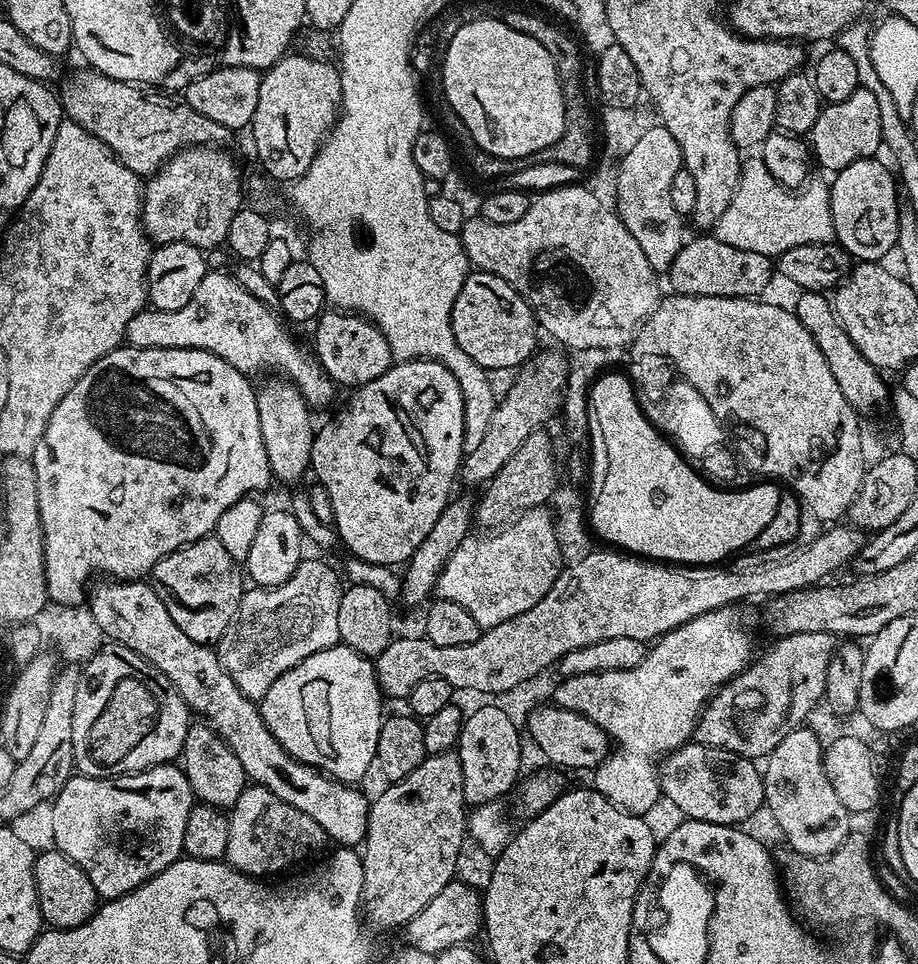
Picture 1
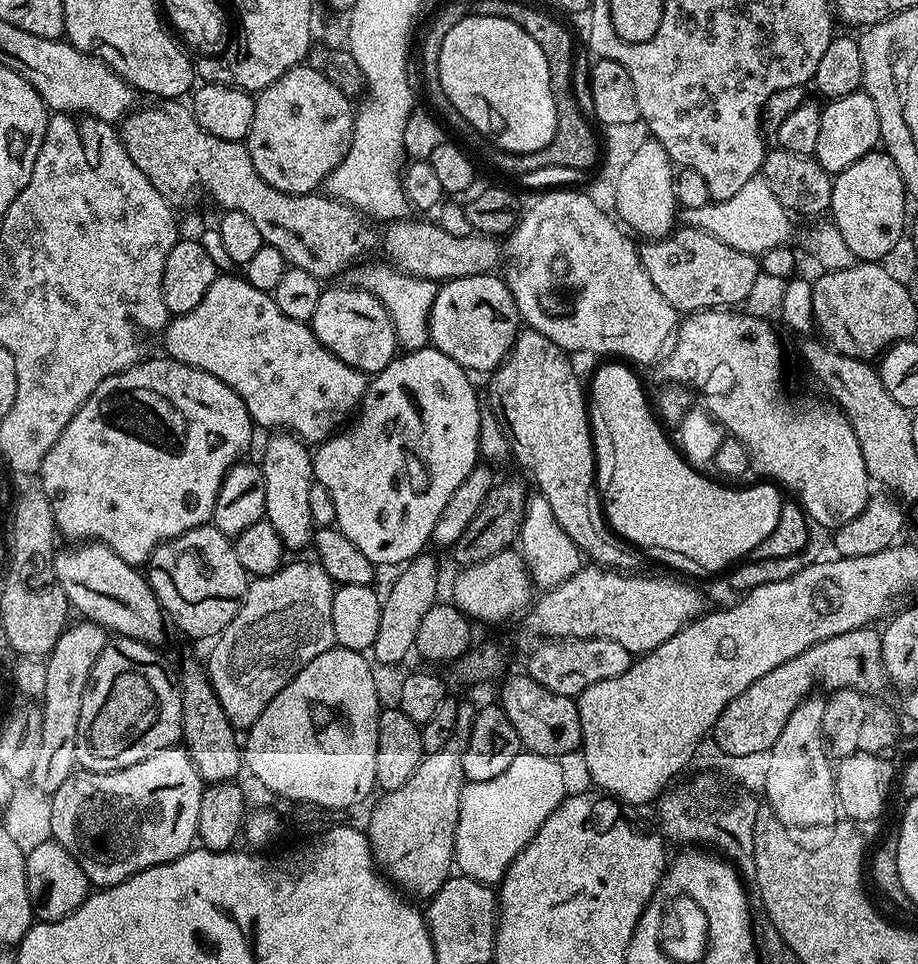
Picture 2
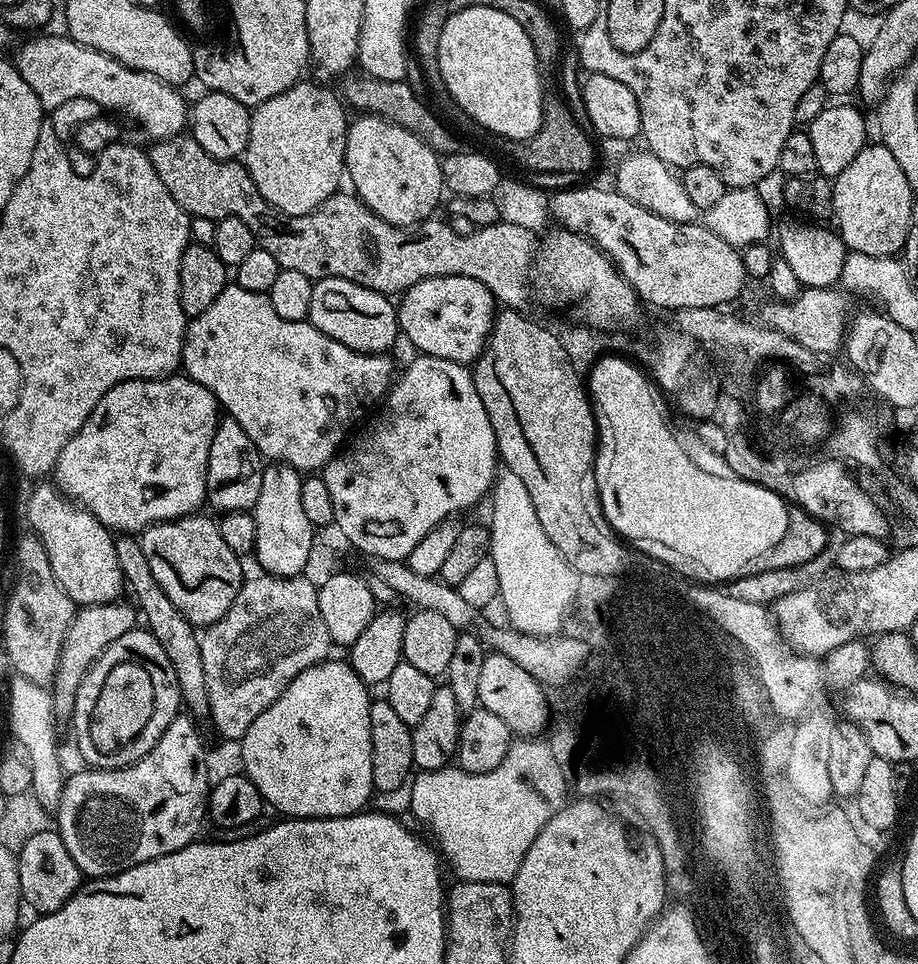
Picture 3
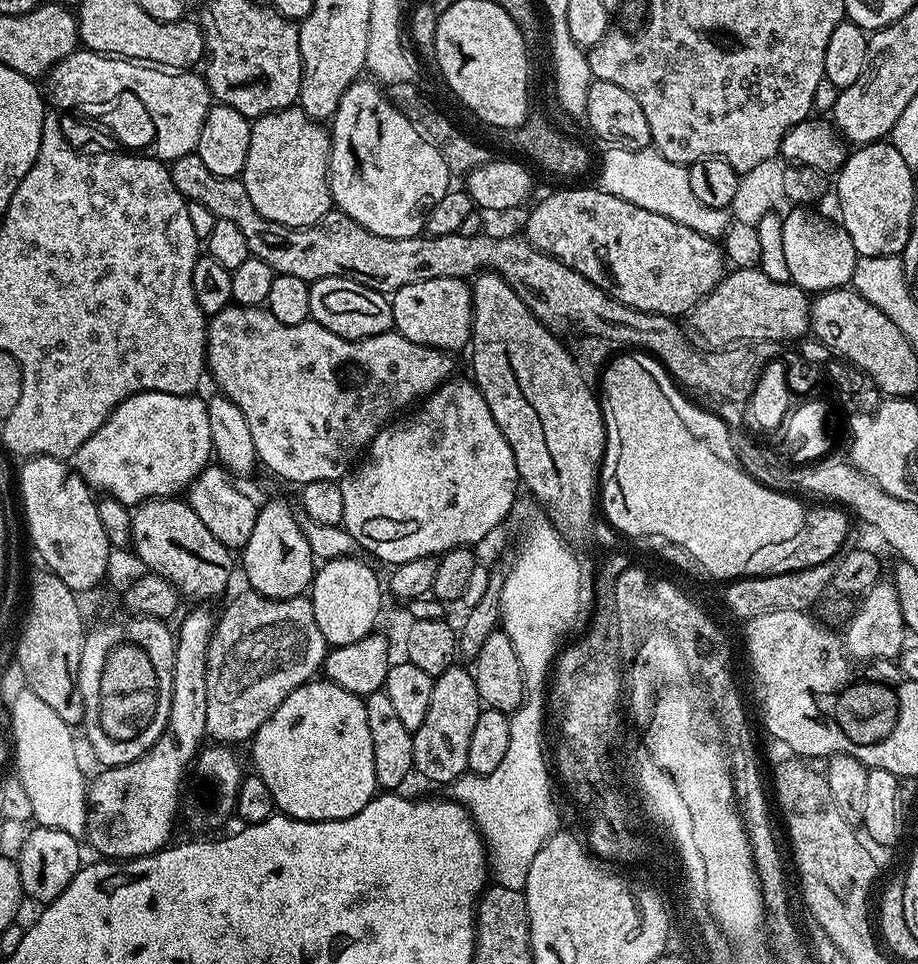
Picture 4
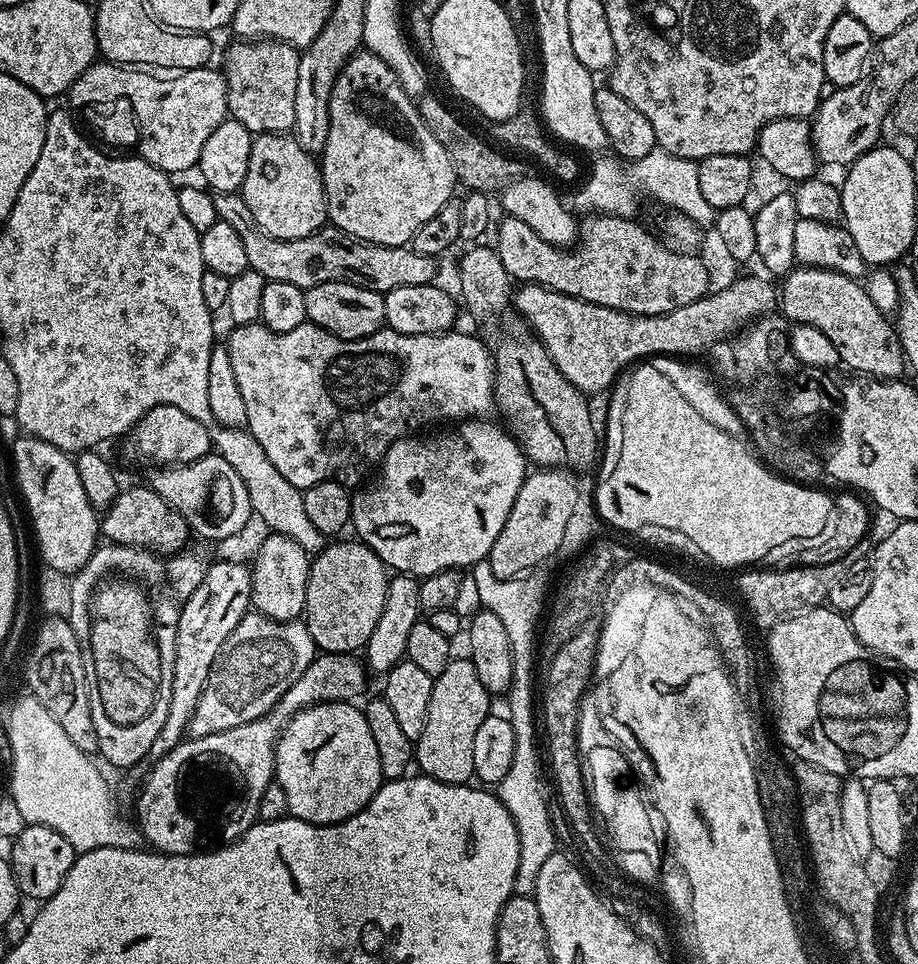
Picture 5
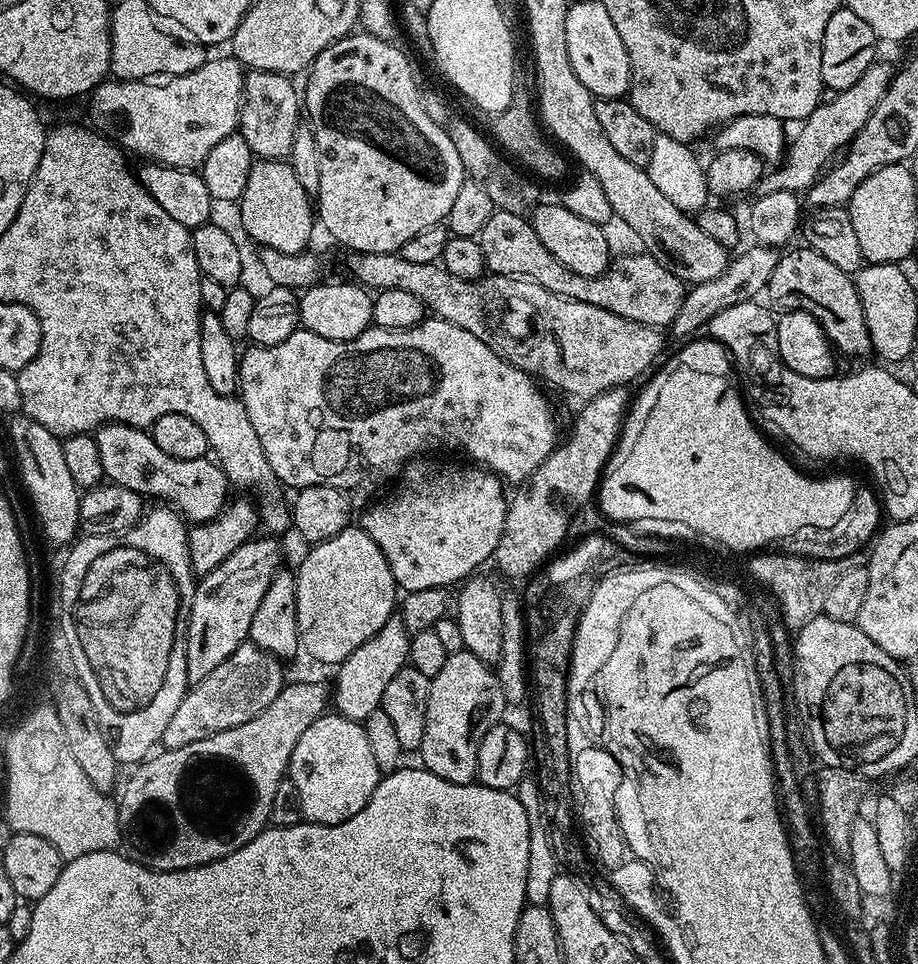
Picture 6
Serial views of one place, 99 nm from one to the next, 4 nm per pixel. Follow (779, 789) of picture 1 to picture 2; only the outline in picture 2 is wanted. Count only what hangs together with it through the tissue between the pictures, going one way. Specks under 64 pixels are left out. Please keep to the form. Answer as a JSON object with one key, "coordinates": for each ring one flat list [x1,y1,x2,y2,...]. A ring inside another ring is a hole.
{"coordinates":[[809,696,790,714,770,749,770,770,763,795,776,818,790,828,832,826,838,820,834,764,822,730,824,700,818,696]]}

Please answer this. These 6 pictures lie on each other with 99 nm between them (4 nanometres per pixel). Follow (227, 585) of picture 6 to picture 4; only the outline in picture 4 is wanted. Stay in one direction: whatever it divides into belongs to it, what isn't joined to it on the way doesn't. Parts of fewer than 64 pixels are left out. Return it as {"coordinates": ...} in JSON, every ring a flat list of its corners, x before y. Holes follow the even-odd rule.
{"coordinates":[[192,606,188,613,183,613,184,621,180,624,180,632,175,633,174,639,176,641,176,653,174,654,174,666,172,667,172,705,170,706,170,714,166,718,166,726,164,733,154,742,154,746,144,755,139,756,134,762,129,764,113,764,105,767,104,772,100,772,96,777,91,777,88,784,88,827,86,829,86,844,97,852,97,857,115,860,117,862,122,860,133,860,139,856,149,856,152,852,158,852,161,848,165,847,173,839,172,827,176,824,176,816,178,820,178,809,182,804,182,787,180,783,185,783,186,773,189,771,190,765,196,758,198,749,205,743,206,740,206,658,208,657,208,643,212,637,212,631,216,629,216,622,218,619,217,613,211,612,211,607,208,606]]}

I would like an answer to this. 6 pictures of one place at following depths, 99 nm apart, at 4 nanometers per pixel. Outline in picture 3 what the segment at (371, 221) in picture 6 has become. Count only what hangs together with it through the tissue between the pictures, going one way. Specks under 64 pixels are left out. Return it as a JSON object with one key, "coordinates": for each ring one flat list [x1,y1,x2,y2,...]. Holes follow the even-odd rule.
{"coordinates":[[360,114,348,125,344,170,347,179,352,179,351,191,361,204,366,205,374,214,378,214,378,218,394,226,411,228,413,224,420,224,435,213,432,211,439,206,440,195,445,195,446,192,440,162,441,157,422,138,380,116]]}

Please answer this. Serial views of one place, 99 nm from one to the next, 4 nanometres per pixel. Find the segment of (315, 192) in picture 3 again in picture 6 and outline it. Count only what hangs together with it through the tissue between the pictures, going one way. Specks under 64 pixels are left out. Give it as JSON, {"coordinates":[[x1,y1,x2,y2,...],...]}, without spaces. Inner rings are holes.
{"coordinates":[[257,159,250,170,250,178,246,178,246,190,242,190,238,207,240,207,240,224,256,246,278,250,282,254,303,252,309,247,308,239,312,236,312,220,314,224,314,200,306,194,306,190,302,190,302,185,298,182,298,174,294,174,292,165,287,159]]}

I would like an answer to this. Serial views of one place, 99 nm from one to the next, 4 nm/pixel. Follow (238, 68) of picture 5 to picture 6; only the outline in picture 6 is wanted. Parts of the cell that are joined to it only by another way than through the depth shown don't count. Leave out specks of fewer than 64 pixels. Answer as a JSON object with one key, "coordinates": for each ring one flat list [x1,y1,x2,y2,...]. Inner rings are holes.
{"coordinates":[[249,71,244,78,244,99,240,102,238,134,246,138,253,157,283,160,291,157,297,128,302,124,302,96,287,75]]}

